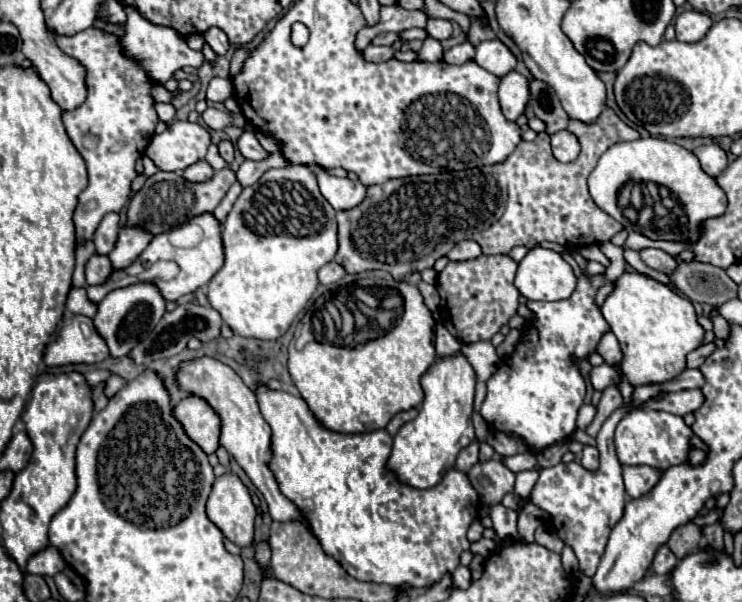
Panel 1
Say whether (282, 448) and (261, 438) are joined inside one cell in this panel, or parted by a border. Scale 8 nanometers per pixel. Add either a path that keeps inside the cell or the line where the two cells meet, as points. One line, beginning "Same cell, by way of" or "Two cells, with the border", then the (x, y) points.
Two cells, with the border (255, 392), (261, 415), (263, 415), (263, 419), (269, 423), (272, 429), (271, 471), (273, 471), (275, 479), (279, 482), (283, 495), (293, 502)

